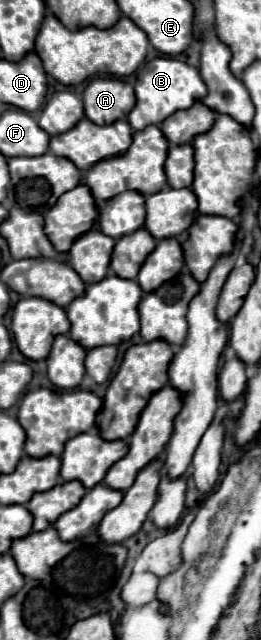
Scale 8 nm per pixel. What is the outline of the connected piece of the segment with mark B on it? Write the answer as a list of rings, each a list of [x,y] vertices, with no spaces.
[[[155,57],[153,61],[143,63],[135,75],[134,91],[137,101],[133,111],[127,115],[127,121],[135,131],[145,129],[147,125],[161,125],[161,121],[165,121],[165,117],[169,117],[171,113],[189,109],[197,99],[203,99],[207,95],[207,87],[199,71],[173,57]]]

